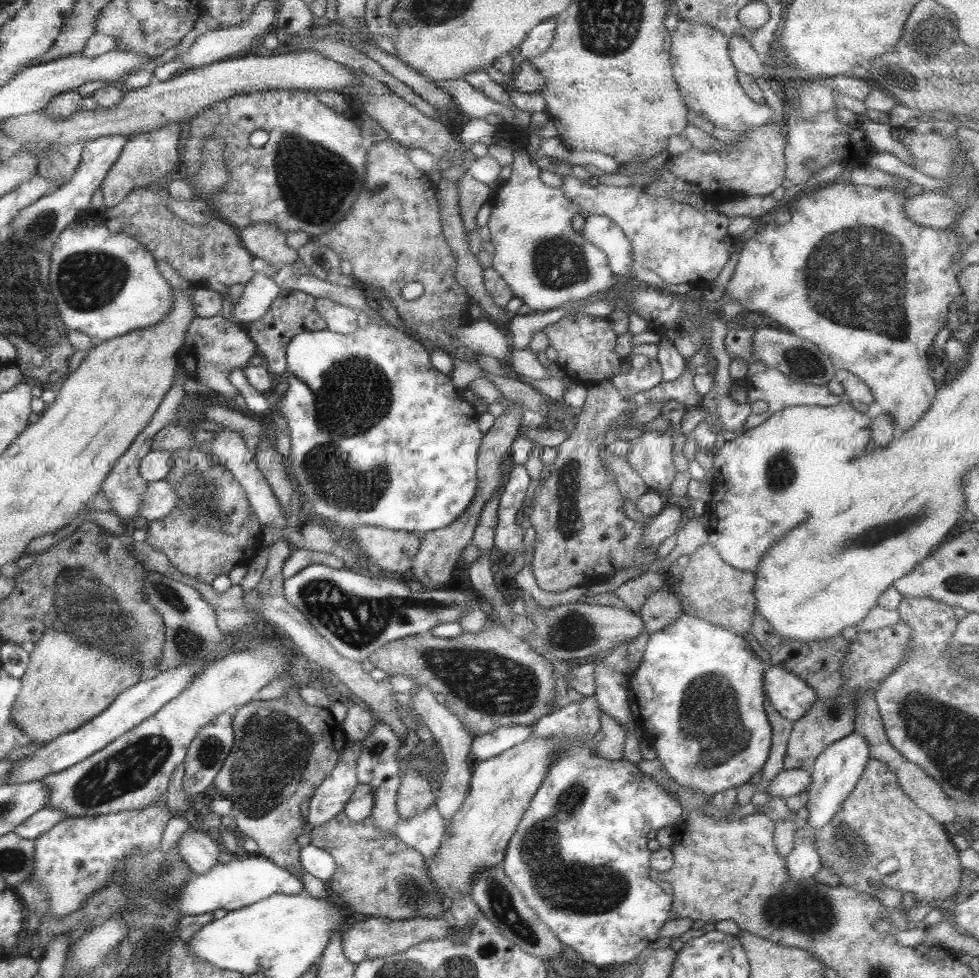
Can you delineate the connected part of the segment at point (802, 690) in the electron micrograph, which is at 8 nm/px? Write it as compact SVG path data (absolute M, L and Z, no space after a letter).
M767 665L762 681L767 702L775 712L792 723L801 718L817 700L813 689L785 668Z

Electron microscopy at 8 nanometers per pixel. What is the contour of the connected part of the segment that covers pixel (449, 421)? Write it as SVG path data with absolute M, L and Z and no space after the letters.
M382 318L380 320L370 320L363 328L359 328L355 332L351 332L350 334L337 334L335 332L329 332L326 328L321 329L320 331L313 332L300 332L296 334L294 337L291 337L291 340L287 343L285 347L284 357L286 358L286 372L285 379L288 381L288 386L281 397L273 397L273 396L265 396L264 394L257 392L255 389L251 388L244 377L243 368L237 367L232 368L229 371L228 379L229 382L234 386L234 389L238 392L238 394L245 401L245 409L249 410L253 414L258 414L262 416L266 416L268 411L271 409L277 410L281 417L284 418L285 422L287 422L287 429L289 430L289 453L288 453L288 462L286 463L287 471L291 474L291 477L294 479L294 483L298 486L298 491L302 494L302 498L305 498L304 505L307 508L307 511L310 513L312 518L315 518L316 522L321 525L331 526L335 529L335 531L345 531L348 528L351 530L355 528L355 526L376 526L377 528L388 529L394 532L429 532L429 531L437 531L438 528L444 528L448 524L451 524L464 510L465 507L468 506L469 501L473 498L474 492L476 491L476 454L478 451L478 447L482 438L482 433L478 430L477 419L479 418L479 414L477 414L475 408L461 399L459 396L456 385L454 385L450 379L451 375L445 375L443 373L439 373L436 369L431 366L429 361L430 352L425 350L425 347L417 340L412 337L407 336L403 332L399 332L392 324L387 324Z

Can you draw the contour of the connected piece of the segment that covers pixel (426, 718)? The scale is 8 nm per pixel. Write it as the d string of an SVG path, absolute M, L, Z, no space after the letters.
M406 673L390 675L387 682L391 684L391 688L393 688L395 694L410 694L409 691L417 687L417 693L415 695L410 694L412 710L429 729L429 734L431 734L431 738L434 740L435 749L439 752L438 756L442 772L438 782L438 791L434 797L434 805L437 812L443 817L446 830L448 820L451 818L451 815L456 813L456 810L460 809L460 804L463 802L469 788L468 782L473 766L473 762L470 760L472 736L465 730L465 727L454 714L451 714L442 704L435 701L432 692L427 691L425 687L415 685Z

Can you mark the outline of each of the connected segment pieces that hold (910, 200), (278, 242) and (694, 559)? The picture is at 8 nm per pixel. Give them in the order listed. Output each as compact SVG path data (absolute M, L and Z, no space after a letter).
M922 192L906 198L903 212L915 224L934 228L947 229L959 213L959 204L945 193Z
M252 224L237 230L240 244L252 257L274 264L292 264L298 256L296 250L285 244L285 233L274 224Z
M706 543L699 553L688 556L674 595L679 600L685 600L701 620L742 636L750 633L748 630L754 613L753 587L754 573L731 568L717 556L711 545Z

